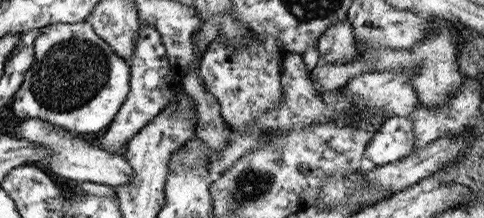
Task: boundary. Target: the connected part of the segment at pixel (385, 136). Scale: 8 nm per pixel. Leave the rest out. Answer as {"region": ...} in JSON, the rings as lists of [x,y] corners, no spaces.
{"region":[[[390,117],[377,130],[367,144],[365,156],[375,165],[391,164],[415,150],[413,122],[411,118]]]}

